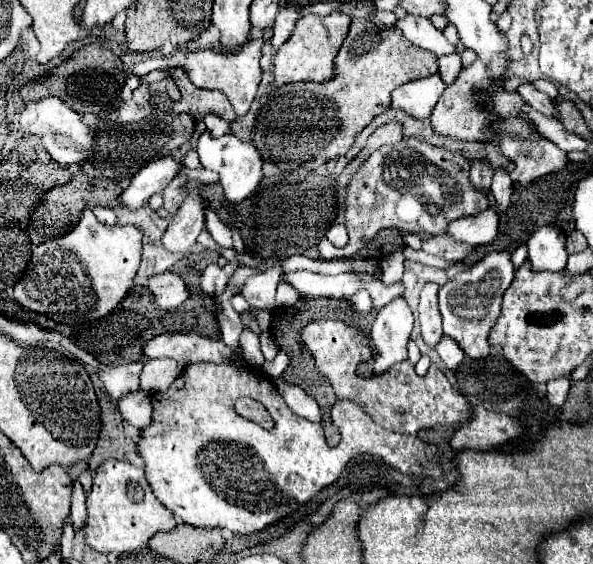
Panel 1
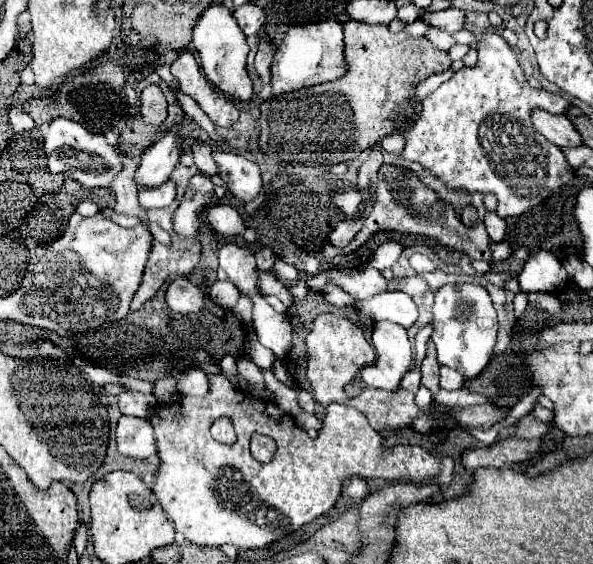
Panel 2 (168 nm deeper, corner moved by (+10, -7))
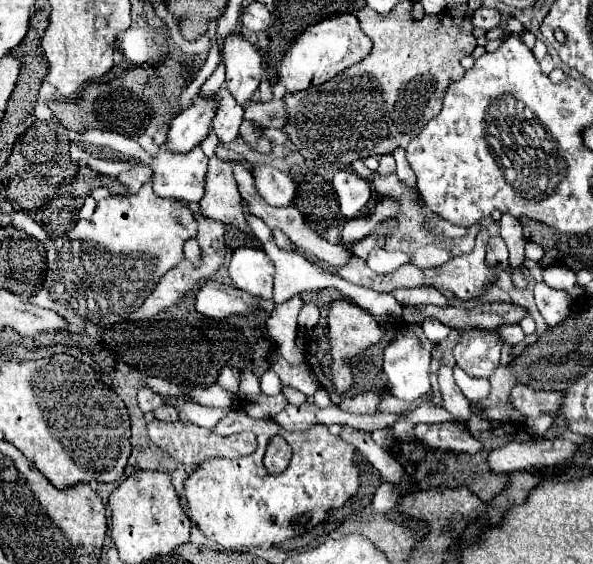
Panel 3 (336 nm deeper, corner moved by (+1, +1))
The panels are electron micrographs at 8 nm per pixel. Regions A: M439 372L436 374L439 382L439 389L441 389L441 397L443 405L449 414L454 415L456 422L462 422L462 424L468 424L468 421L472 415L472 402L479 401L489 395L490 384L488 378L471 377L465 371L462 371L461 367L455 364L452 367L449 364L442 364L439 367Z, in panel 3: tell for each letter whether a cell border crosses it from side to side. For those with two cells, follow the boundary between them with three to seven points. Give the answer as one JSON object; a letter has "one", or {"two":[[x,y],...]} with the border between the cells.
{"A":{"two":[[454,367],[452,369],[453,381],[470,403]]}}

